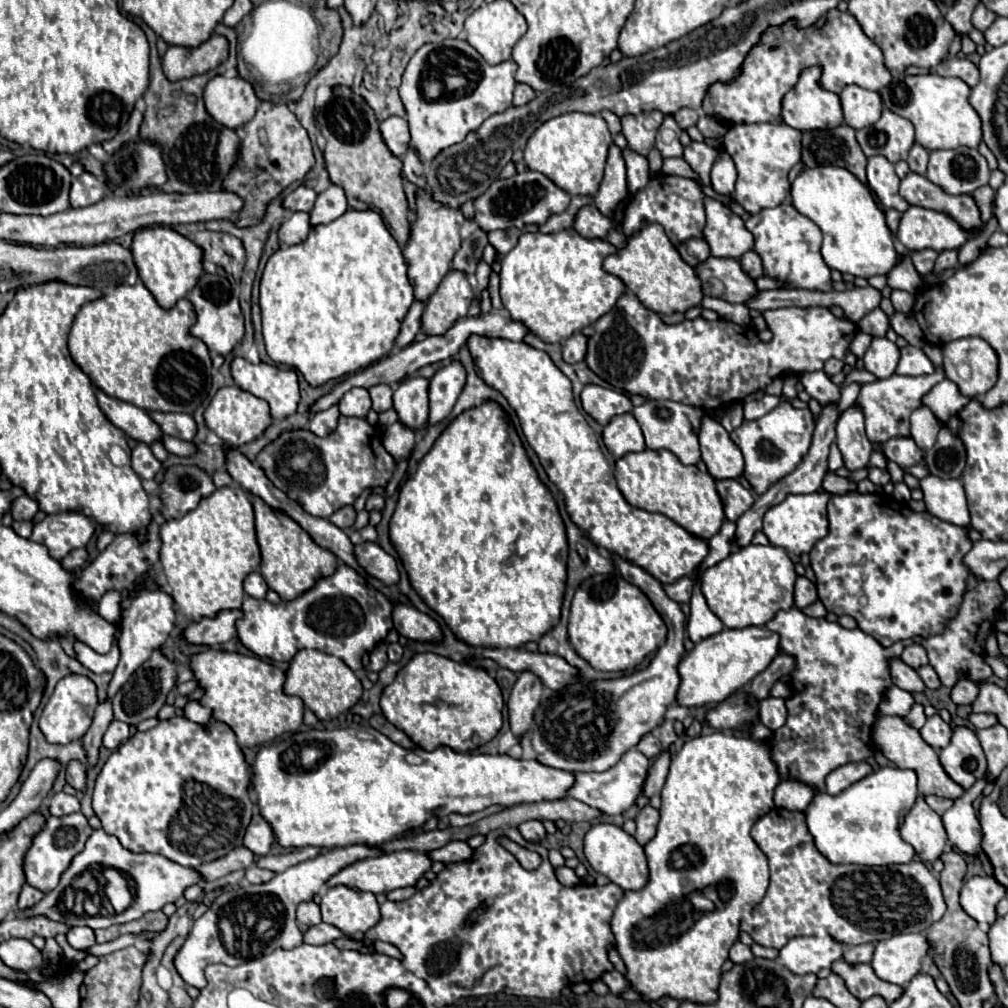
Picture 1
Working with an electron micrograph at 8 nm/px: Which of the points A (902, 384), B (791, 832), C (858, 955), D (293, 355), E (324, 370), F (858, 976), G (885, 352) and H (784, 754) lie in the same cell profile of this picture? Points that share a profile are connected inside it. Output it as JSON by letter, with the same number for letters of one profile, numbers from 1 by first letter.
{"A":1,"B":2,"C":3,"D":4,"E":4,"F":5,"G":6,"H":7}

